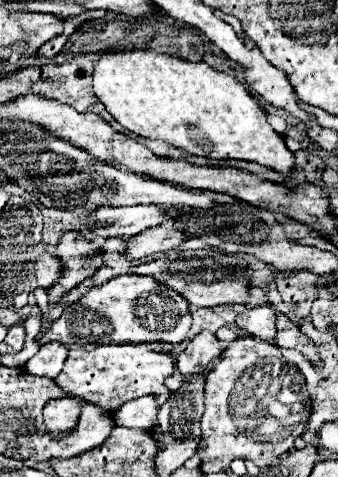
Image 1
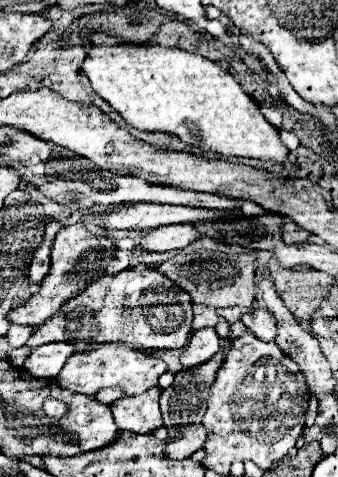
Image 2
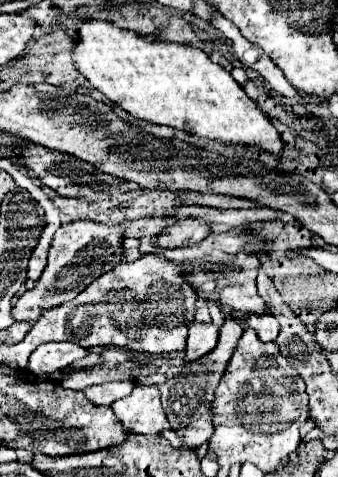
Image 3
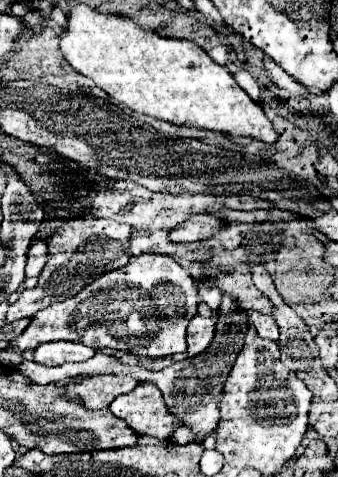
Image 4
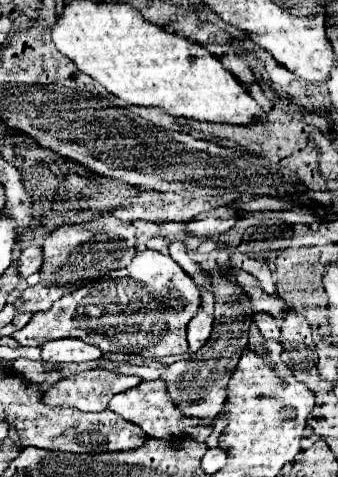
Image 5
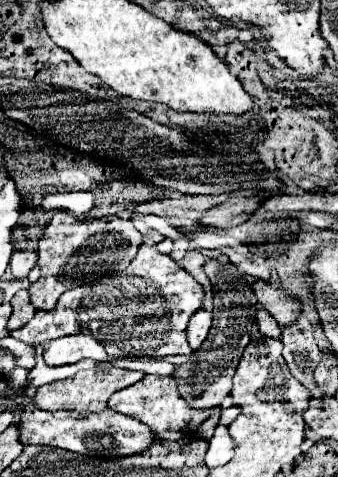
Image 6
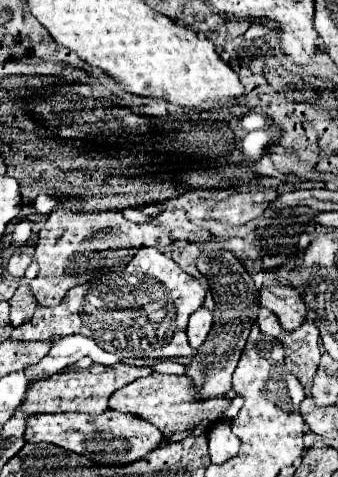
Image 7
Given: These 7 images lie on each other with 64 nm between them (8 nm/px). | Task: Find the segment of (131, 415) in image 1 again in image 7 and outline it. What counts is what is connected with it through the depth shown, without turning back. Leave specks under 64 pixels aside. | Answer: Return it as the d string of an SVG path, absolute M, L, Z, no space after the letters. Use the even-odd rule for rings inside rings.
M150 374L146 378L134 380L124 388L116 390L110 396L108 406L118 412L134 414L138 418L148 420L154 424L166 440L184 440L186 436L200 436L208 434L208 430L222 420L224 410L230 406L228 398L220 400L196 400L192 396L192 384L188 384L186 376L168 376L168 374Z

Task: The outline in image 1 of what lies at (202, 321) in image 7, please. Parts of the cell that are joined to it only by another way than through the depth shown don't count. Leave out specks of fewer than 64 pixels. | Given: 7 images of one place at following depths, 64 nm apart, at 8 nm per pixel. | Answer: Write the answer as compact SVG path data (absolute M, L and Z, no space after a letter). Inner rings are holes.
M208 330L200 332L194 340L190 340L190 344L186 346L186 350L178 356L178 370L184 378L192 376L192 374L204 374L208 370L208 366L212 364L214 358L218 358L222 354L220 342L216 340L216 336Z

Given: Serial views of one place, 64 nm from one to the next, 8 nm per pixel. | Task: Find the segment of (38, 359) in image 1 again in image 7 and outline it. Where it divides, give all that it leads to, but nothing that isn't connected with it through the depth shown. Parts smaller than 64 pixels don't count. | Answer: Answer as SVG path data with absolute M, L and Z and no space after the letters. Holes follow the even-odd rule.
M68 336L68 338L58 338L56 344L50 346L50 352L36 366L28 366L26 378L52 376L84 356L90 356L96 364L110 364L110 354L102 350L94 338Z

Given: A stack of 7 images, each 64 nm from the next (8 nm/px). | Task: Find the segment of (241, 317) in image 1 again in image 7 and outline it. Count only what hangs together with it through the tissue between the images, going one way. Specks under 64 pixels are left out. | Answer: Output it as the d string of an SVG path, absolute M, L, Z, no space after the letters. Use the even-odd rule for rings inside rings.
M260 308L256 322L258 322L258 326L260 326L260 332L266 334L266 336L278 338L280 332L282 332L280 322L276 320L276 316L272 316L272 312L268 312L268 308Z

